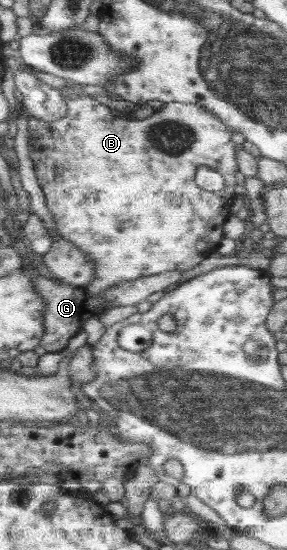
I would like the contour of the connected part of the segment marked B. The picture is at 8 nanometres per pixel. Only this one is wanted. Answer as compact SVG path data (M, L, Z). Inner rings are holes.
M71 96L65 98L67 102L67 114L52 122L42 122L34 118L28 118L28 149L29 156L33 161L38 183L44 193L46 206L52 212L57 232L64 239L80 247L84 253L88 253L94 261L94 280L88 284L87 292L89 296L100 296L106 288L116 286L120 282L132 282L138 278L156 275L161 272L171 270L190 270L198 266L204 258L215 252L220 241L211 242L207 238L214 228L223 228L224 223L230 214L233 213L239 199L234 193L237 187L235 174L239 171L236 161L236 146L232 141L233 130L228 128L224 122L220 121L212 112L198 104L188 104L180 102L166 103L165 106L152 116L137 119L128 114L112 112L108 106L104 106L91 96ZM200 166L212 168L222 174L225 187L217 193L206 192L196 185L195 173Z

